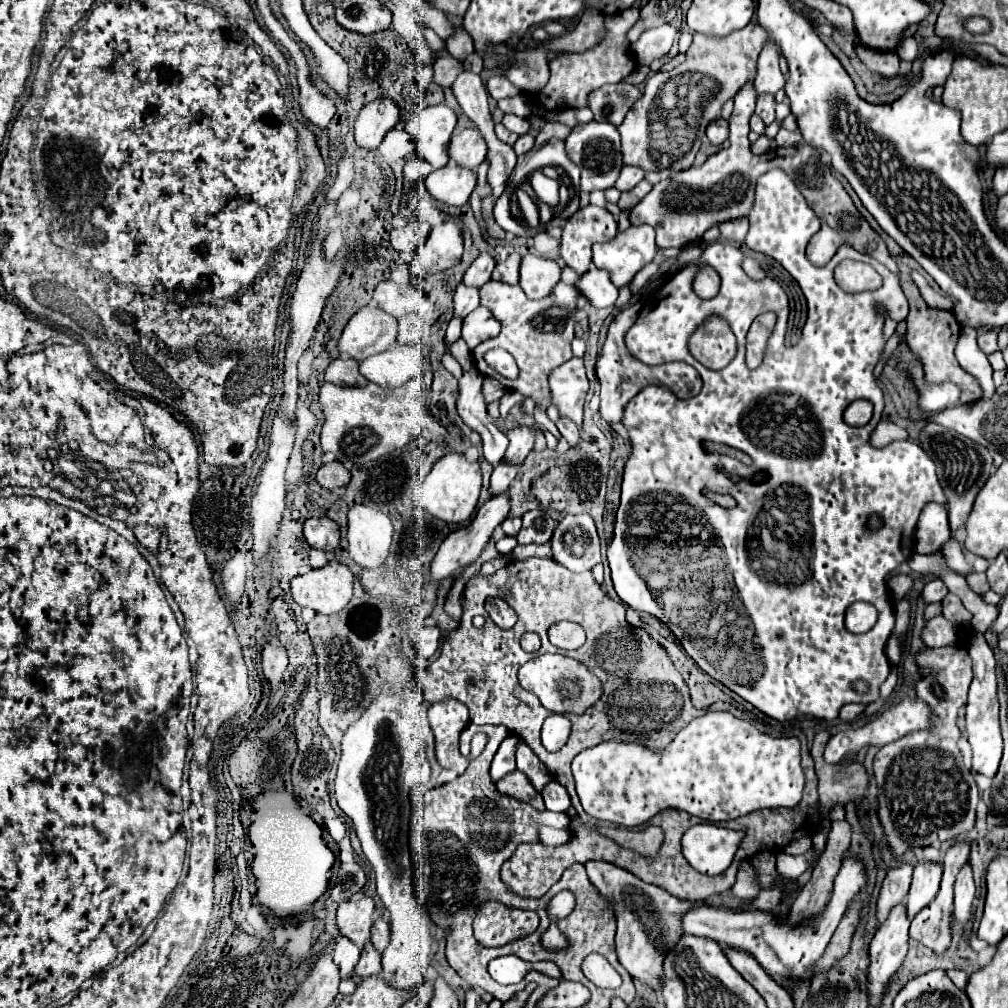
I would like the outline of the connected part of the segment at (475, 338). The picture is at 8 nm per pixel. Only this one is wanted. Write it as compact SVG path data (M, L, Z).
M478 307L474 313L470 313L464 319L462 339L470 349L496 337L498 333L500 333L500 321L496 321L496 317L492 317L492 313L484 307Z

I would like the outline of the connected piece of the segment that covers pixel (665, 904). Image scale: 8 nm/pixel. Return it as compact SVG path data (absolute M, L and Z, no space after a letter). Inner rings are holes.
M586 861L584 867L588 871L588 879L592 881L592 885L614 907L616 921L618 921L616 951L618 951L620 965L634 979L638 979L646 987L658 991L660 981L662 981L664 957L666 957L668 949L672 949L672 945L676 945L676 941L680 941L680 937L684 935L684 931L680 929L680 917L688 909L696 909L706 903L704 901L680 901L678 897L672 897L668 891L664 891L656 885L644 883L638 877L634 877L632 873L620 869L612 863Z

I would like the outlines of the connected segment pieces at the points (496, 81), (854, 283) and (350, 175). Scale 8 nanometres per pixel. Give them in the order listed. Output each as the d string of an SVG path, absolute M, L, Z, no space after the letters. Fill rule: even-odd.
M488 77L488 93L498 101L504 97L516 97L522 95L520 89L516 89L506 77ZM498 95L498 97L496 97Z
M842 261L834 271L836 283L844 291L866 291L876 290L882 285L882 278L876 270L866 263L860 261Z
M344 153L342 159L338 161L338 175L336 175L334 183L330 185L330 189L328 189L322 205L334 203L352 185L352 179L354 179L354 161L352 161L352 157L348 153Z

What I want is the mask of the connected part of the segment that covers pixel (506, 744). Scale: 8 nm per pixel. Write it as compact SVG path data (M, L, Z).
M508 735L506 741L500 743L500 747L494 755L494 761L492 761L492 769L490 769L490 775L492 775L494 781L502 779L506 773L516 769L516 745L520 741L522 739L516 737L516 735Z

